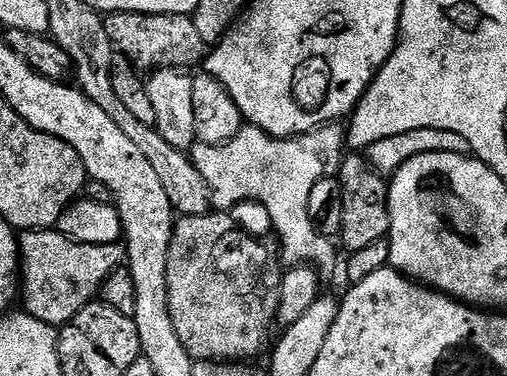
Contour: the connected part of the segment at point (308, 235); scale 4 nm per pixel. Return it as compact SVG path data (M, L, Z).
M335 122L332 124L323 124L320 128L315 128L312 132L305 132L303 136L291 136L289 140L280 140L276 136L270 136L264 130L255 128L253 126L243 126L236 134L236 138L232 138L226 144L204 144L201 142L195 143L194 147L189 149L188 155L194 161L194 167L197 168L200 175L204 178L204 182L210 188L210 195L212 197L212 204L218 210L234 210L237 204L246 204L249 200L255 200L260 207L266 208L266 212L270 215L270 224L278 231L278 240L282 243L282 252L280 248L280 260L286 266L309 266L319 273L325 274L330 272L338 264L338 252L335 241L328 236L321 236L316 230L316 226L312 226L312 218L308 218L308 197L312 194L312 189L316 187L316 182L320 182L325 176L337 177L338 169L342 167L344 153L348 148L348 132L341 123Z

